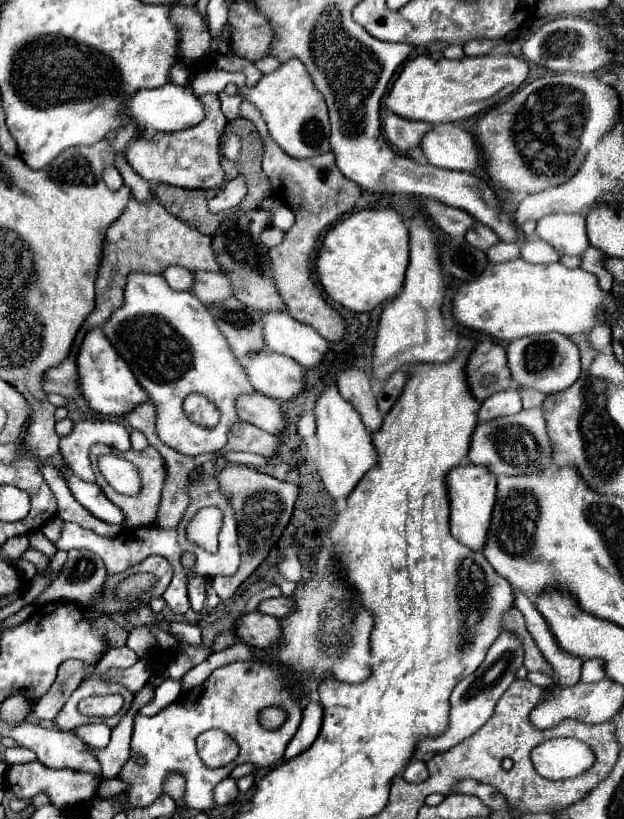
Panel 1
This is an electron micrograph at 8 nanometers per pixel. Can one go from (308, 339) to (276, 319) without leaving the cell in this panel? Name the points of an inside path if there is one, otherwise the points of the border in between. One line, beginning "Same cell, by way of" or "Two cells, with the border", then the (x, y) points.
Same cell, by way of (292, 335)

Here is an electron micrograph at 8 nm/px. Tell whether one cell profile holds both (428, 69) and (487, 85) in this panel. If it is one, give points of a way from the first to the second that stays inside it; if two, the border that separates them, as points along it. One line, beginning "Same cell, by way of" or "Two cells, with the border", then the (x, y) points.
Same cell, by way of (464, 90), (485, 89)

